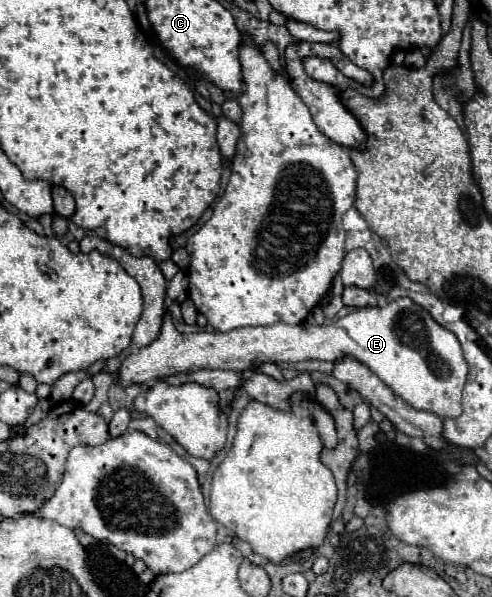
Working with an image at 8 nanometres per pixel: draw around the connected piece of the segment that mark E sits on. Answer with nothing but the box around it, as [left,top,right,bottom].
[115,297,467,419]

